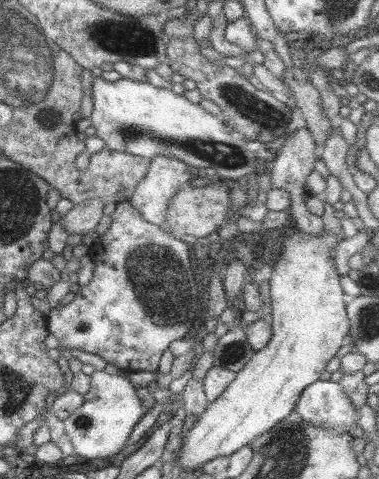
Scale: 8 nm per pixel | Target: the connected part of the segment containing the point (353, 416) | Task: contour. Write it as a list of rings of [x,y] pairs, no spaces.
[[[318,379],[302,390],[295,411],[307,423],[325,429],[338,429],[350,437],[353,437],[351,428],[358,425],[360,418],[358,408],[352,406],[348,396],[342,392],[342,386],[330,380]]]

